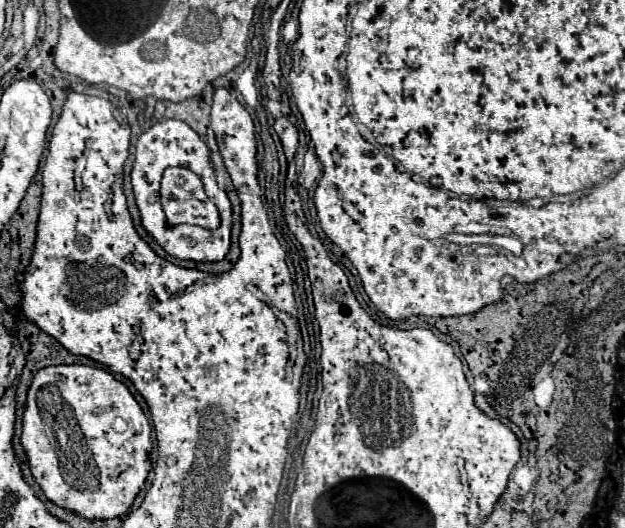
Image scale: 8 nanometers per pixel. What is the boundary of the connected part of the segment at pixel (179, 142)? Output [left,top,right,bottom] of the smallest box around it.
[132,120,232,262]

